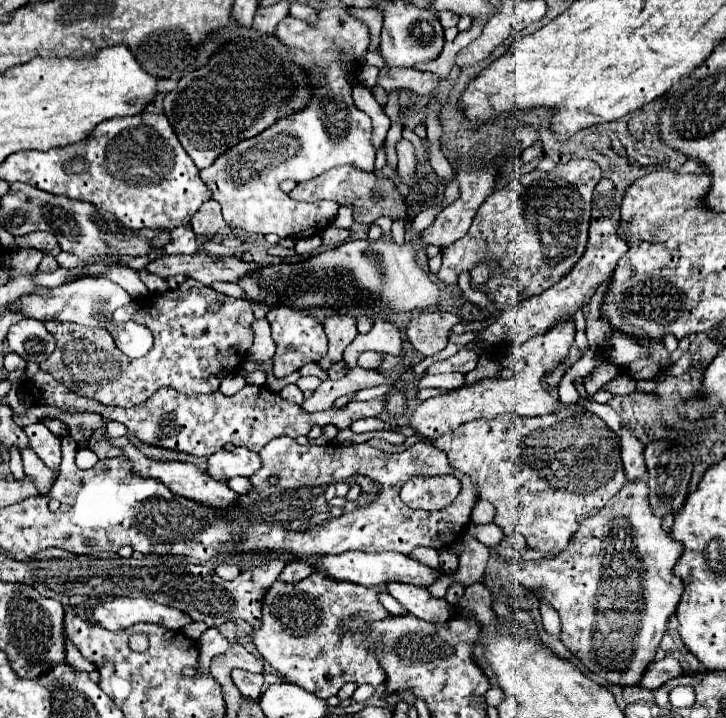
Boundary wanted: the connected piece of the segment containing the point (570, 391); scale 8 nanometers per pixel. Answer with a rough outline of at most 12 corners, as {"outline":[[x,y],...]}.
{"outline":[[569,375],[559,383],[559,401],[575,403],[581,397]]}

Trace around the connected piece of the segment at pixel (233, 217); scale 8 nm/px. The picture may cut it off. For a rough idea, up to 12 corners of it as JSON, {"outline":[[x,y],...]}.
{"outline":[[343,7],[275,29],[311,101],[201,171],[231,227],[293,239],[335,219],[283,179],[375,169],[355,107],[369,31]]}

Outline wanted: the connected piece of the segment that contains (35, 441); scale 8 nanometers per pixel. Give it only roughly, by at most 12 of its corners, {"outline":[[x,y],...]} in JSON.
{"outline":[[41,422],[24,431],[50,469],[61,465],[61,443]]}

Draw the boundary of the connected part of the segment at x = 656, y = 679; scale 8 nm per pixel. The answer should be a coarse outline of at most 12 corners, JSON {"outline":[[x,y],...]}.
{"outline":[[671,655],[649,663],[639,681],[641,689],[655,691],[665,681],[683,675]]}

